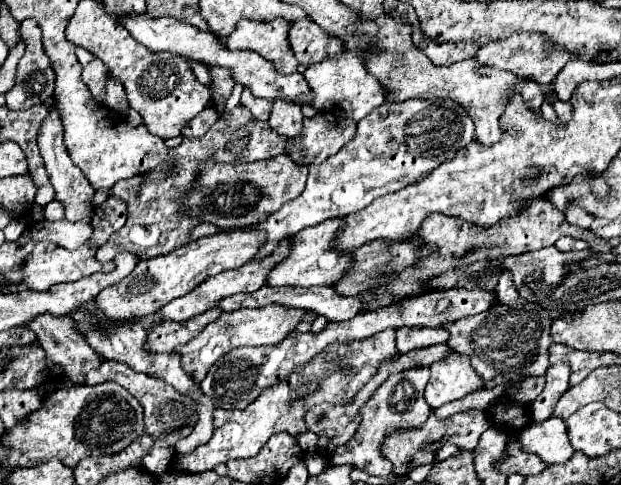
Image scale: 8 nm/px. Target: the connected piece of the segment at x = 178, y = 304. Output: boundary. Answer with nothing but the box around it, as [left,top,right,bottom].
[160,239,290,323]

